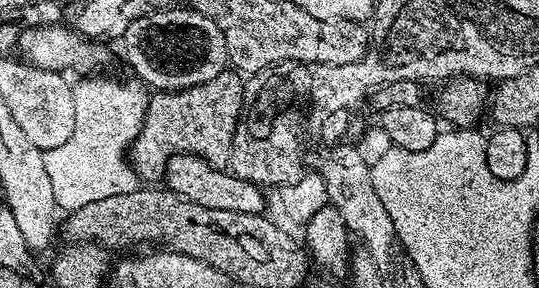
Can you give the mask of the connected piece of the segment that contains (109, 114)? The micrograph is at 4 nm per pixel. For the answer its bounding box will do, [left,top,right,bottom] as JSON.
[43,75,150,211]

